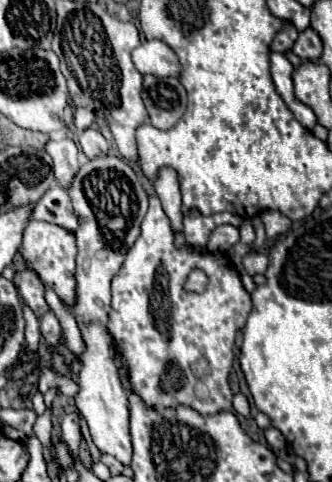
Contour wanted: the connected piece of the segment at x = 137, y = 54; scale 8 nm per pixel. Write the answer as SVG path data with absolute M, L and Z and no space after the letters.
M145 41L133 49L133 63L141 75L149 73L155 77L179 77L177 55L163 41Z

